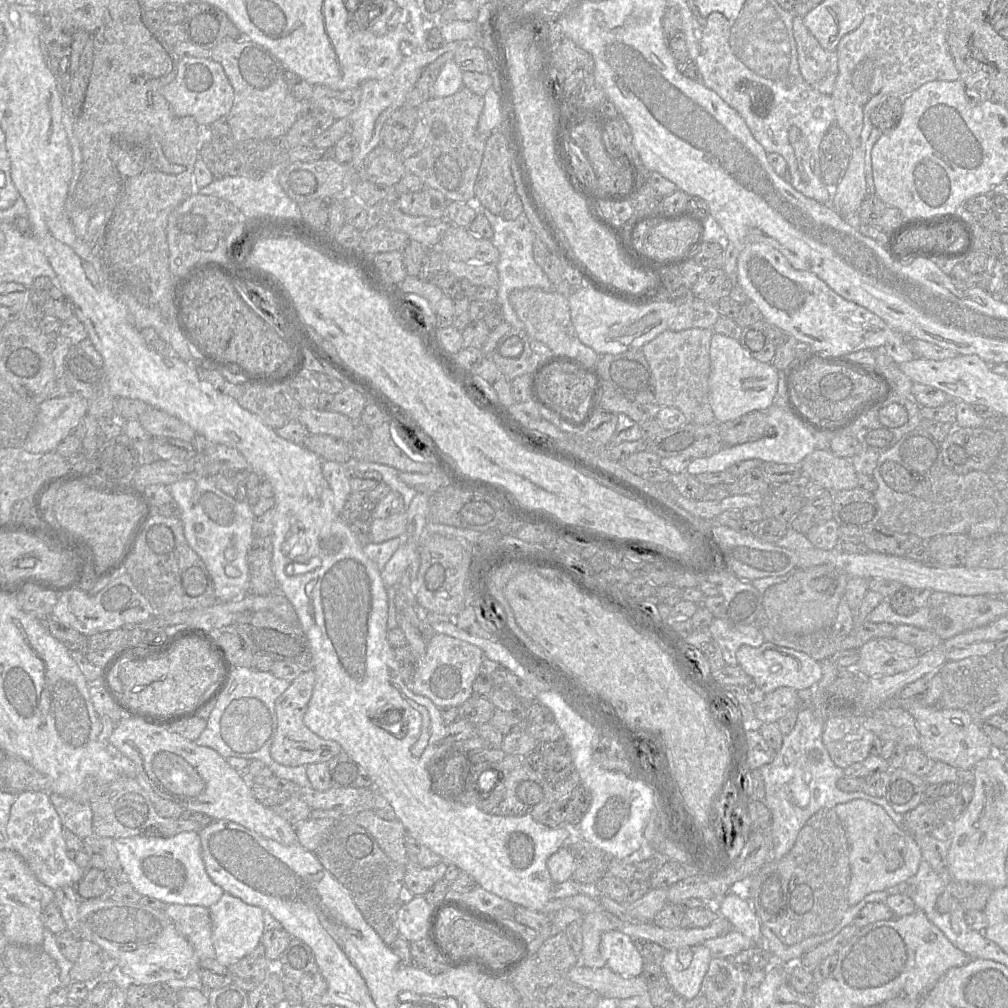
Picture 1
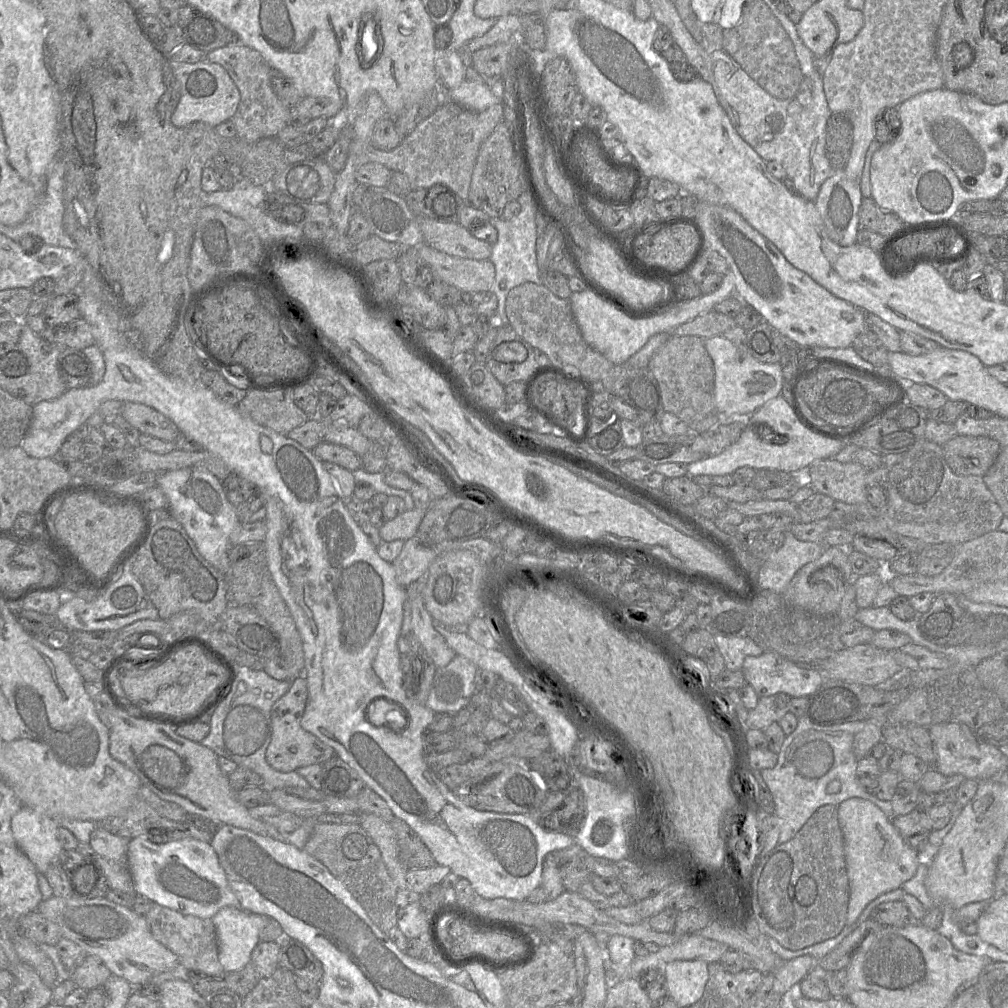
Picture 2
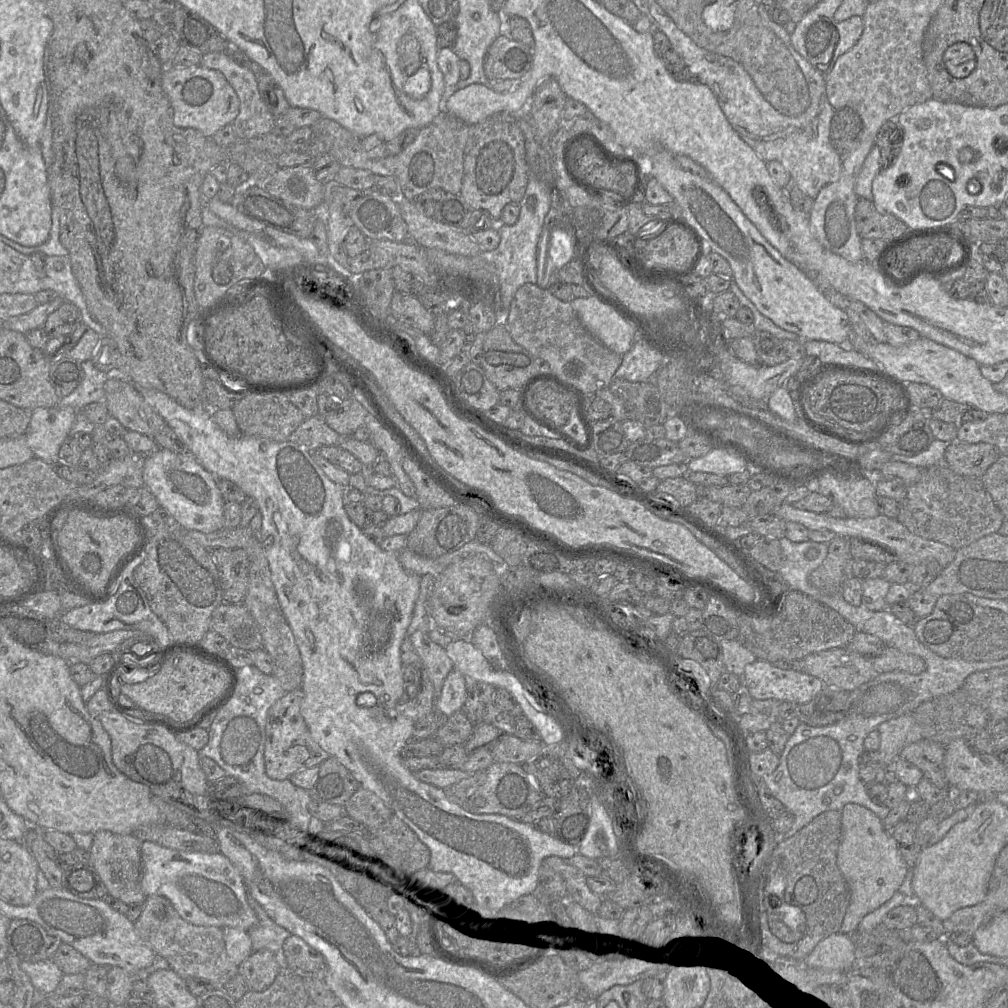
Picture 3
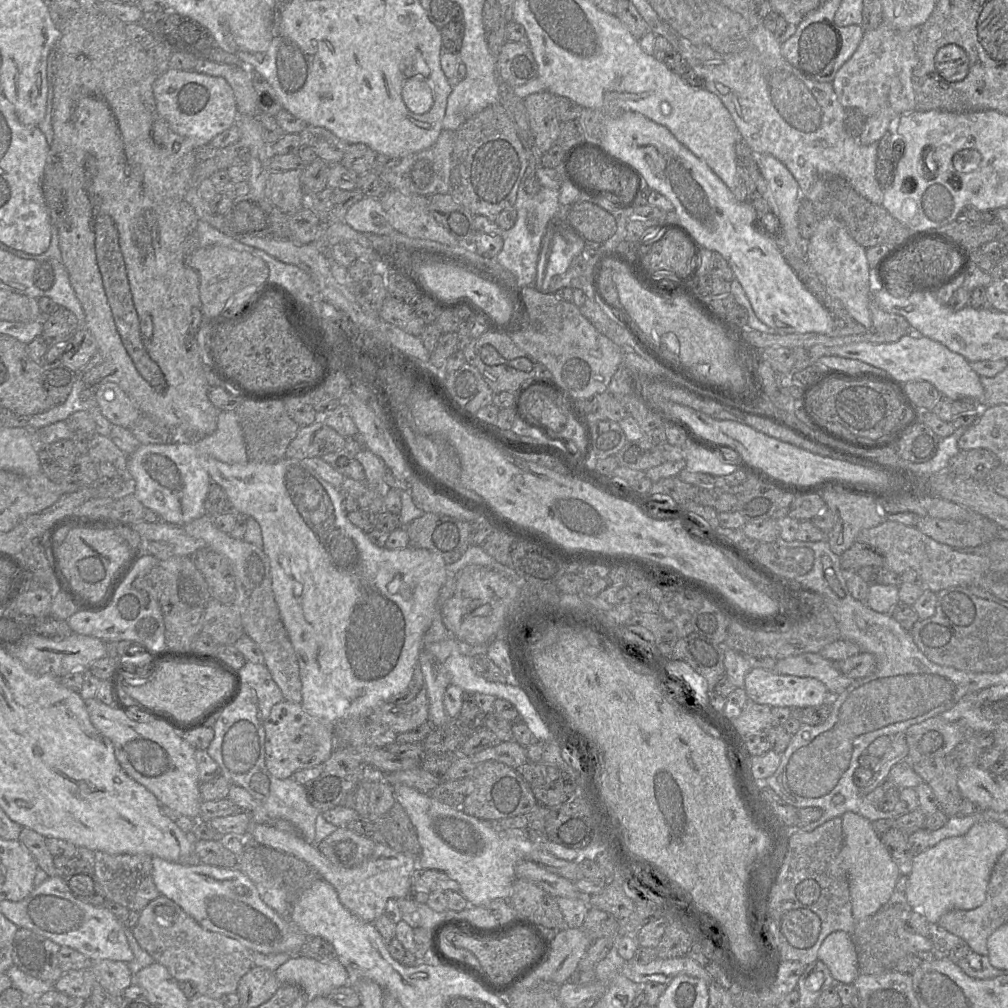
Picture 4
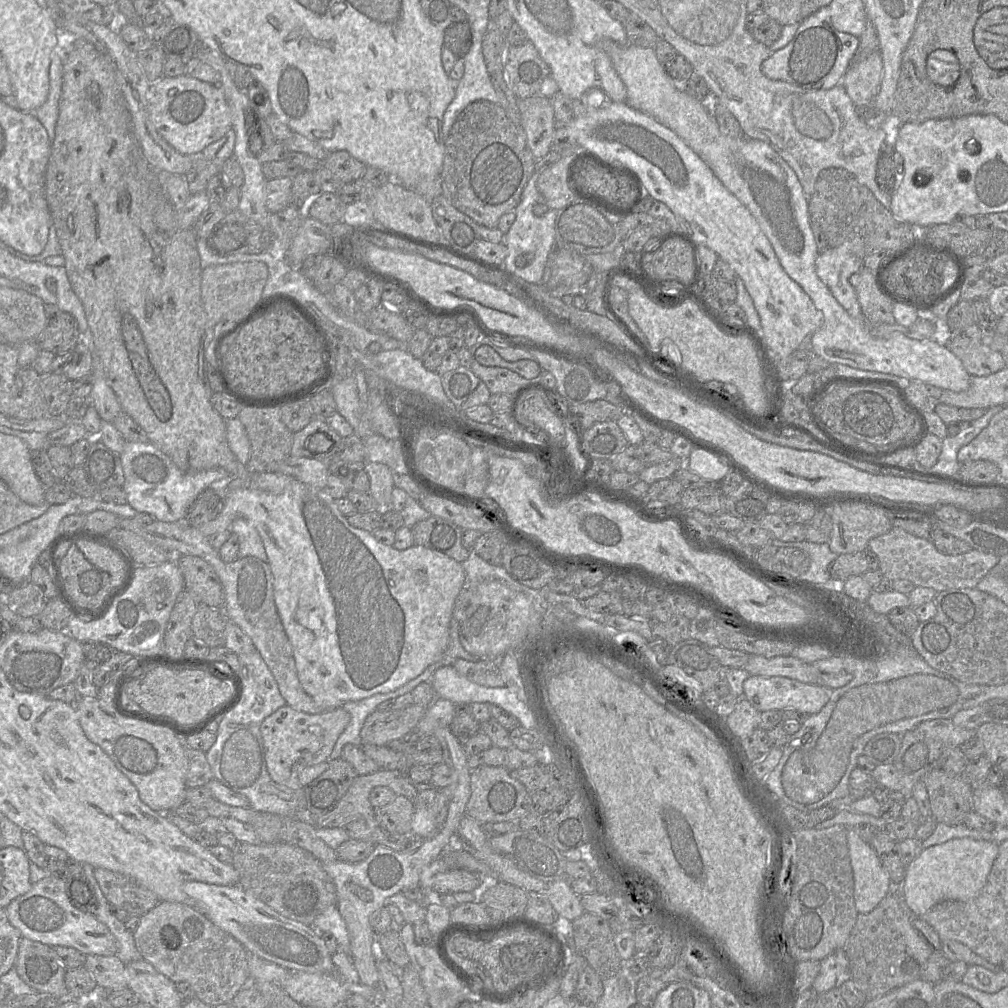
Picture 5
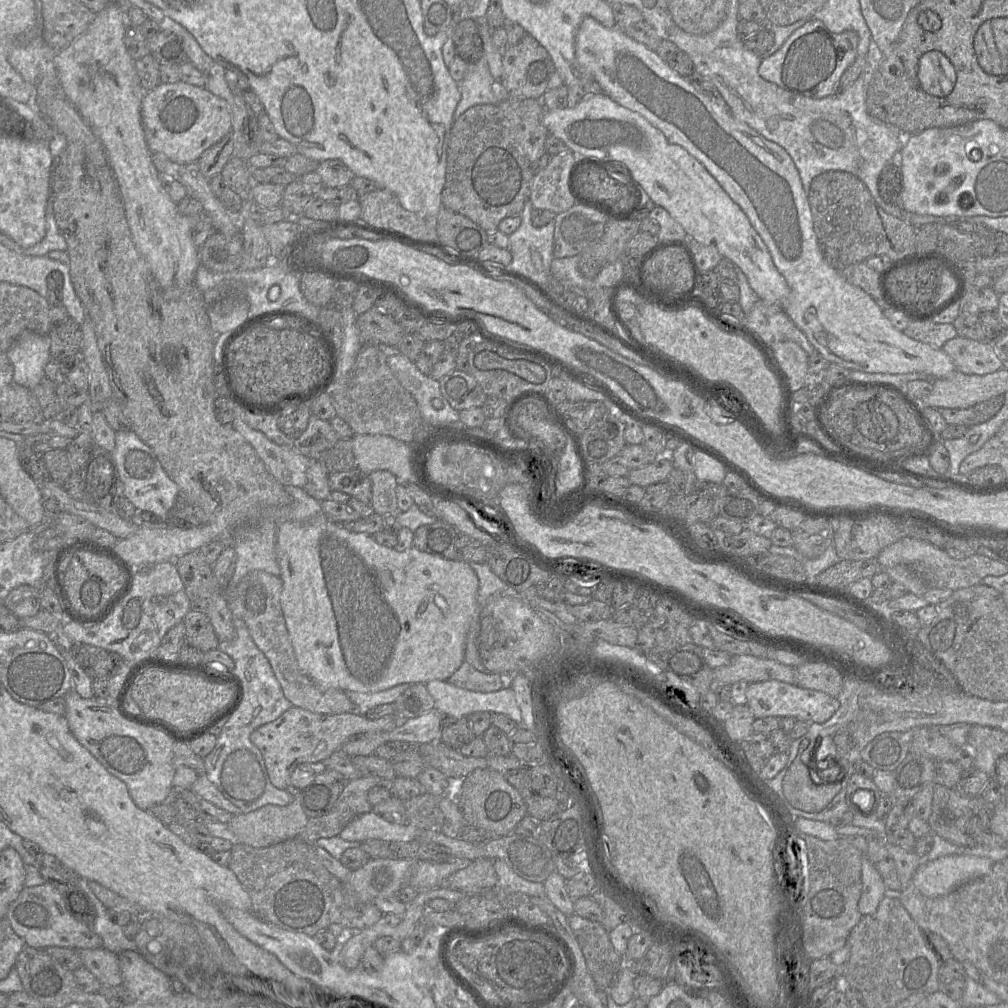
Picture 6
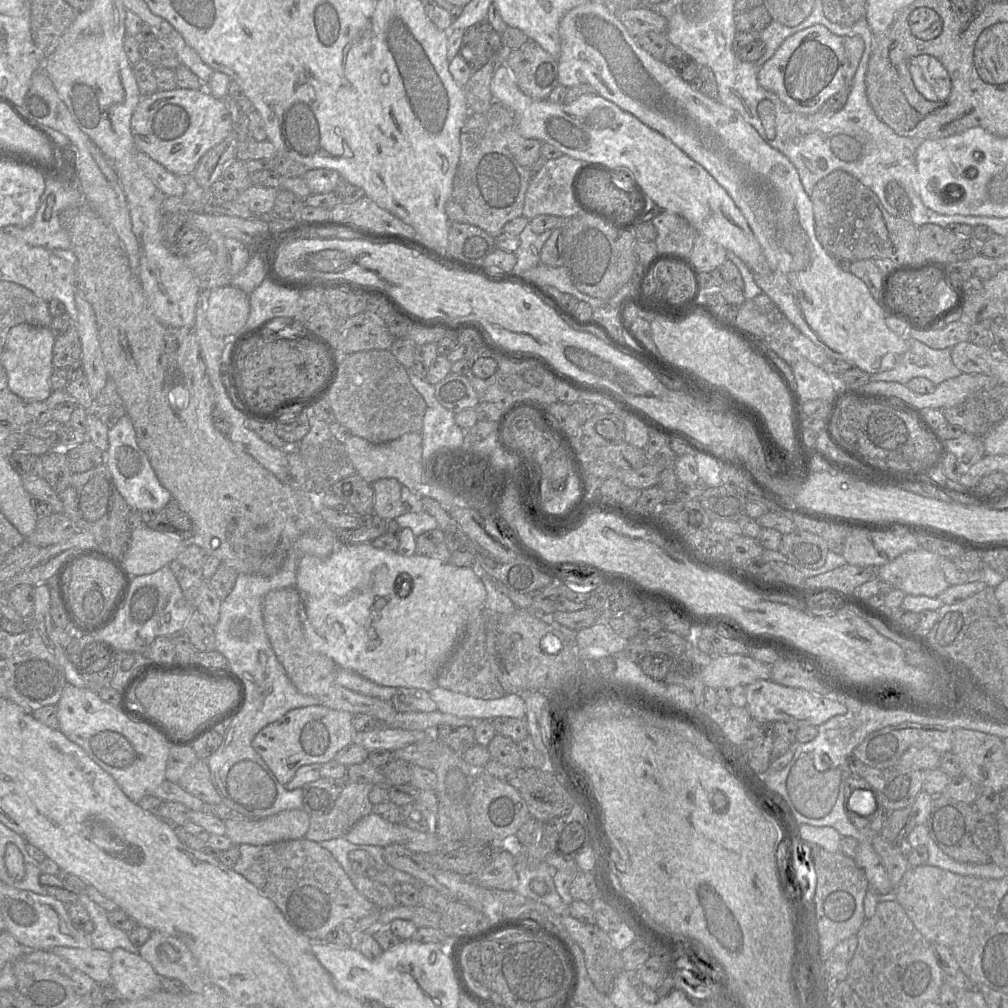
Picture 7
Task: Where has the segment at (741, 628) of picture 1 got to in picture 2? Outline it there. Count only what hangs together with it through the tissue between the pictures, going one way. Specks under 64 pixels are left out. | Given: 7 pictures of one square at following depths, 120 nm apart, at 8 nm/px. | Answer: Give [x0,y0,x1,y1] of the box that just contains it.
[715,635,764,671]

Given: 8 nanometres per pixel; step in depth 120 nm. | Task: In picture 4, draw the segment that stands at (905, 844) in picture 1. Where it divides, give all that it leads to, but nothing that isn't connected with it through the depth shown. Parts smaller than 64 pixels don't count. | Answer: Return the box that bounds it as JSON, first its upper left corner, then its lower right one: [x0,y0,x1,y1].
[839,812,901,925]

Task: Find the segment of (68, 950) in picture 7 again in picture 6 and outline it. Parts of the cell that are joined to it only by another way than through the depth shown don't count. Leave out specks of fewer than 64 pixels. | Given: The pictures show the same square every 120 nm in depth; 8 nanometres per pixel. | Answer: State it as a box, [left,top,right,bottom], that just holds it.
[76,947,122,987]

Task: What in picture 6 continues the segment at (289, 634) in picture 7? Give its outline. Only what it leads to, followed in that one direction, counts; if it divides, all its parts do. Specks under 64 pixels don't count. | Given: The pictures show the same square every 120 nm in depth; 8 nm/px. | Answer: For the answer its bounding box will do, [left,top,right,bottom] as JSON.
[223,570,357,714]

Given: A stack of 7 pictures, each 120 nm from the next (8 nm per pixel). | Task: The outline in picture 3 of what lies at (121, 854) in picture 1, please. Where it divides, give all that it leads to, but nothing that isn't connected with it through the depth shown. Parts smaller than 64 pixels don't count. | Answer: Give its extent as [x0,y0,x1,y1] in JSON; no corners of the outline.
[141,841,257,931]

